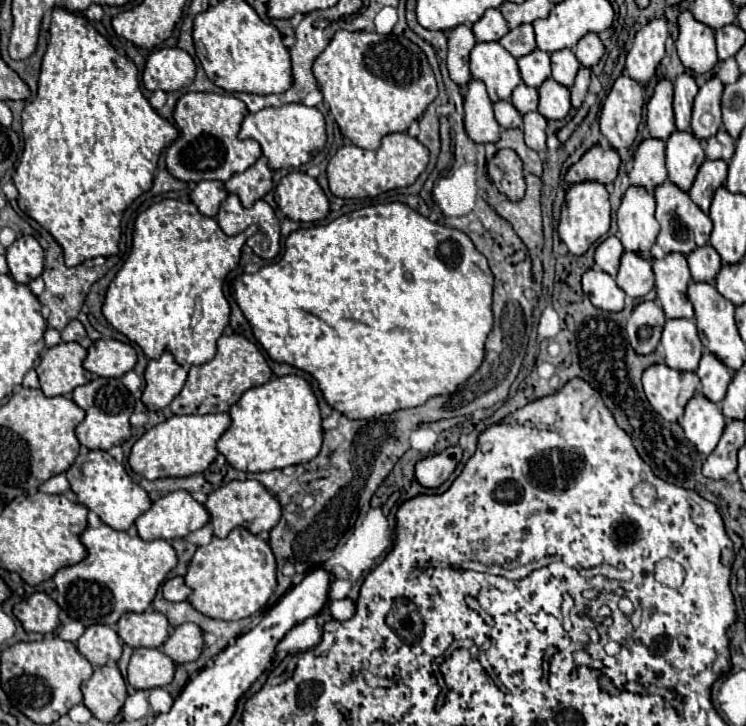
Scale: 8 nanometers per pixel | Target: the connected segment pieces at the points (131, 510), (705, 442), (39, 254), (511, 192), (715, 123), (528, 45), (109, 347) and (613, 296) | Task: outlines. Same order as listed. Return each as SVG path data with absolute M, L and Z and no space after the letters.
M103 450L81 452L77 456L75 464L65 472L65 476L71 484L71 490L77 496L77 502L81 502L89 510L93 510L101 518L101 522L105 522L113 530L129 530L133 526L133 522L151 506L147 492L139 484L133 484L123 468L123 464L117 462L115 458L111 458Z
M697 392L685 406L681 426L685 430L685 436L697 446L697 450L707 456L713 452L723 434L725 416L721 414L719 404L709 402L709 398Z
M21 236L7 248L9 274L19 284L29 284L43 272L43 248L33 236Z
M497 150L497 154L487 162L487 174L491 182L503 192L509 200L519 200L525 194L523 166L521 158L513 150Z
M711 76L701 88L693 104L693 120L691 120L691 132L707 140L721 128L721 94L723 94L723 82L719 76Z
M525 24L525 26L509 30L503 38L499 38L499 44L505 50L509 50L515 58L521 58L521 56L533 52L537 48L535 36L533 36L533 26Z
M97 340L87 348L83 366L103 378L119 378L133 370L137 362L135 348L119 340Z
M597 266L583 274L583 292L589 296L593 306L617 312L625 304L625 292L615 284L615 278Z

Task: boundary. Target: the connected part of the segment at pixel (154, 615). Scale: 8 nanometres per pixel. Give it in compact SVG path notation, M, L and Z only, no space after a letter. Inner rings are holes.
M147 610L143 614L123 614L117 622L119 638L131 648L159 648L167 640L169 622L163 614Z

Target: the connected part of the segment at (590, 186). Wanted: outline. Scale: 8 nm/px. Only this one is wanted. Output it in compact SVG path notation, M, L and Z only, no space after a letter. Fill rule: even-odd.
M577 182L567 188L559 220L559 238L567 244L571 254L575 256L583 254L589 248L589 244L593 244L599 236L607 234L609 222L611 222L611 206L607 186L601 186L601 182Z

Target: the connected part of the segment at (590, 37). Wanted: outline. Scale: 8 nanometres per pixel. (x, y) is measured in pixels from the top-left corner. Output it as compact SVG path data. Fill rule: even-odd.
M585 34L585 38L581 38L581 42L577 42L573 52L583 66L591 68L605 54L605 46L603 46L603 42L599 40L597 34Z

